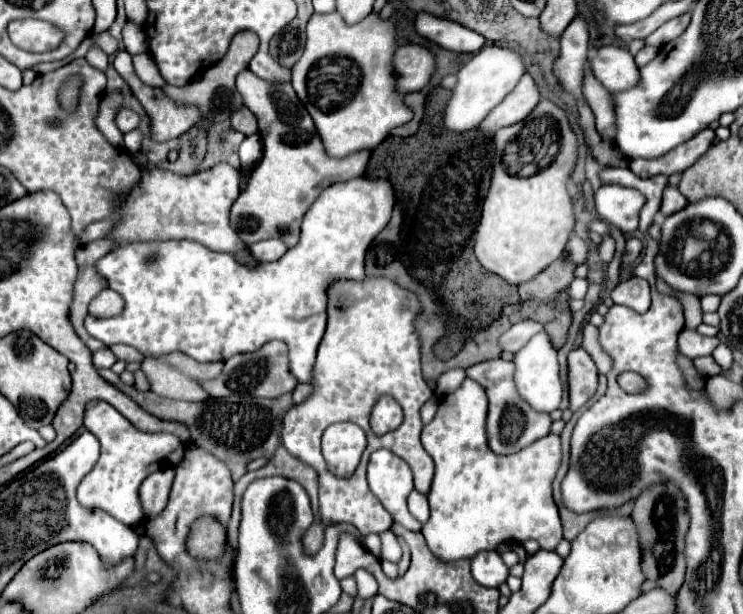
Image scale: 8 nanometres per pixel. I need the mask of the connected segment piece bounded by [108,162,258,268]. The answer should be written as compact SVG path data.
M226 162L202 170L198 174L174 174L164 168L144 172L136 190L130 192L126 202L118 208L122 216L118 228L108 236L120 246L136 240L166 240L166 238L190 238L206 244L210 250L228 252L244 266L252 268L258 262L248 252L248 246L230 228L230 206L240 194L240 172Z

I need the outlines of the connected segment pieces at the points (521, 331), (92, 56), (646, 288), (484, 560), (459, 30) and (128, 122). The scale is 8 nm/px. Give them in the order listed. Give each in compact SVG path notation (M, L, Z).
M536 320L518 322L518 324L514 324L506 334L502 334L500 346L502 346L502 350L506 350L506 352L518 352L522 346L526 346L526 342L528 342L534 334L538 334L538 332L542 332L542 330L544 330L544 326L542 326L540 322L536 322Z
M90 48L90 52L88 52L88 56L86 56L86 60L88 60L88 64L90 66L94 66L94 68L98 68L100 72L106 72L106 68L108 68L108 56L100 50L100 48Z
M628 278L616 286L610 296L614 304L628 306L636 312L646 312L650 308L650 284L644 278Z
M480 552L472 558L472 576L480 586L498 588L508 578L508 566L502 562L498 552Z
M418 12L416 30L420 36L452 52L478 52L486 44L486 40L478 32L458 22L436 18L426 12Z
M122 110L122 114L118 114L120 132L124 132L124 134L132 132L132 130L138 128L138 124L140 124L140 116L136 112L132 112L132 110Z

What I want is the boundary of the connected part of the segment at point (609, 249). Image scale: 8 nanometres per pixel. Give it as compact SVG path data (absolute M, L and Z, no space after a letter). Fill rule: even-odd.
M604 236L602 244L600 244L598 248L600 248L600 258L602 258L602 262L604 262L604 264L608 264L608 262L614 258L614 252L616 252L616 242L614 242L614 238Z

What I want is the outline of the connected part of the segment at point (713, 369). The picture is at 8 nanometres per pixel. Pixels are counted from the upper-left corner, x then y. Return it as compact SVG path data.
M712 356L696 358L696 360L694 360L694 366L696 366L696 370L698 370L702 376L716 376L716 374L722 374L722 368L714 362Z

